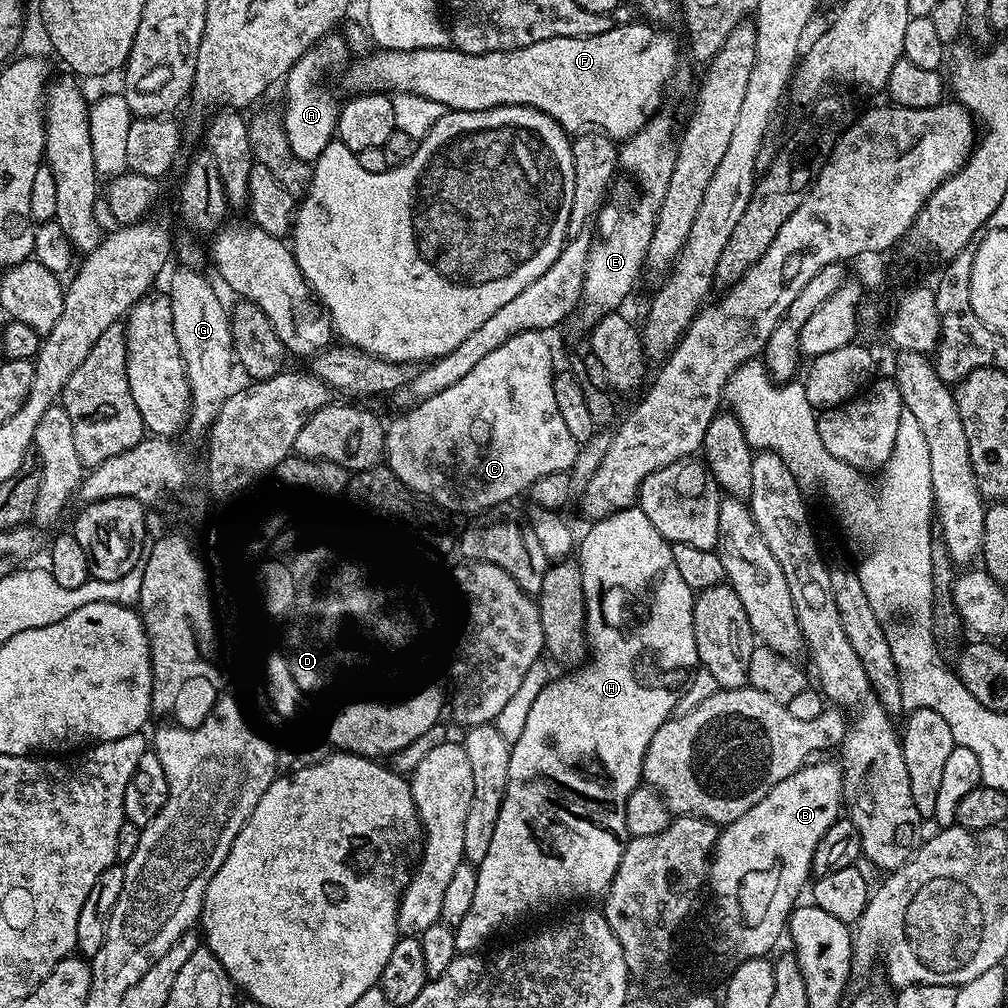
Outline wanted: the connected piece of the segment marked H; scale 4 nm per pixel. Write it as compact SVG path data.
M619 508L617 512L611 512L609 516L603 516L591 525L592 529L578 544L578 563L582 574L582 588L585 591L585 626L587 635L588 651L590 659L583 666L569 671L569 676L558 675L549 680L540 696L534 701L527 717L526 728L518 741L512 744L510 754L510 774L506 782L506 794L502 800L502 810L498 816L498 826L494 826L494 838L490 842L490 850L486 850L486 858L476 868L478 886L474 890L474 903L470 906L466 918L456 930L456 951L460 954L472 954L487 942L491 936L499 934L503 928L512 928L519 920L548 908L551 904L560 904L563 900L592 900L603 897L608 891L610 882L618 870L618 862L622 862L624 846L629 839L628 827L626 826L626 798L634 794L634 790L641 787L644 775L644 759L646 750L650 746L650 740L658 730L670 719L676 711L676 703L680 695L688 687L690 680L686 675L672 676L683 668L695 669L698 664L698 646L694 642L694 614L692 602L694 593L690 586L682 578L677 563L674 562L672 545L658 530L654 530L654 522L646 518L646 514L639 508Z

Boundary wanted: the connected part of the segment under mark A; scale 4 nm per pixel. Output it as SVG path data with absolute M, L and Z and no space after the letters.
M331 32L311 47L285 76L286 104L282 107L283 129L286 130L286 140L294 156L308 163L314 162L335 137L339 116L338 100L335 100L333 94L322 84L324 70L343 67L349 59L347 56L348 46L345 40L338 32Z

